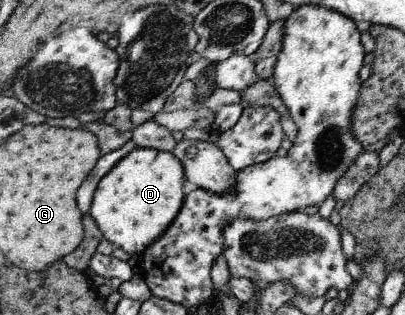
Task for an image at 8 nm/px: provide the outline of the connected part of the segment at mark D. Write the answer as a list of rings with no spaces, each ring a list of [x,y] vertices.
[[[134,147],[98,181],[90,215],[104,240],[137,259],[141,250],[174,220],[187,187],[182,165],[170,151]]]

